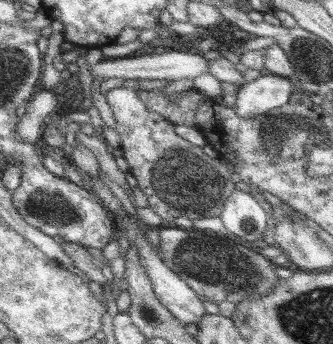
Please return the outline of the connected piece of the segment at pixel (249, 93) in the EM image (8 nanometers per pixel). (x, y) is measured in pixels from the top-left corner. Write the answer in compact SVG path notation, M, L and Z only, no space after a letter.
M262 72L237 92L234 110L239 117L254 118L285 105L294 93L295 84L287 77Z

